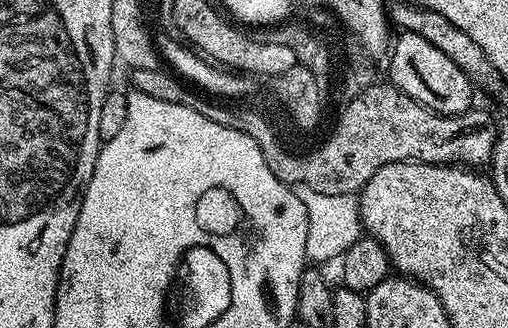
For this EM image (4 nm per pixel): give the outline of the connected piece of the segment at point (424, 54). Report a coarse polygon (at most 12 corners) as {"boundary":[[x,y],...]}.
{"boundary":[[402,32],[388,80],[443,117],[468,113],[475,86],[422,35]]}

